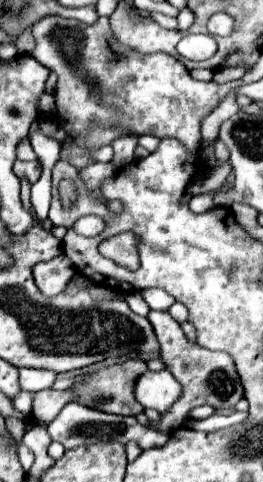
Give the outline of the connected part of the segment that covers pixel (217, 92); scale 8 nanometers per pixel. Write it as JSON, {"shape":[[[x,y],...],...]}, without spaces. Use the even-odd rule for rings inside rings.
{"shape":[[[44,16],[44,20],[38,20],[32,26],[36,48],[32,56],[44,64],[46,68],[54,70],[58,74],[58,86],[56,86],[56,110],[62,116],[62,128],[70,132],[80,132],[90,128],[92,122],[100,122],[104,126],[124,126],[130,130],[130,134],[142,136],[152,134],[158,138],[176,138],[180,140],[190,154],[194,154],[200,146],[200,122],[206,114],[210,114],[228,92],[236,88],[236,82],[228,84],[216,84],[216,82],[198,82],[192,80],[184,64],[180,64],[176,58],[168,54],[138,54],[130,48],[121,45],[110,32],[109,17],[99,17],[92,26],[80,26],[76,20],[64,20],[60,16]],[[74,36],[78,42],[78,52],[74,54],[62,54],[64,50],[64,38]]]}

